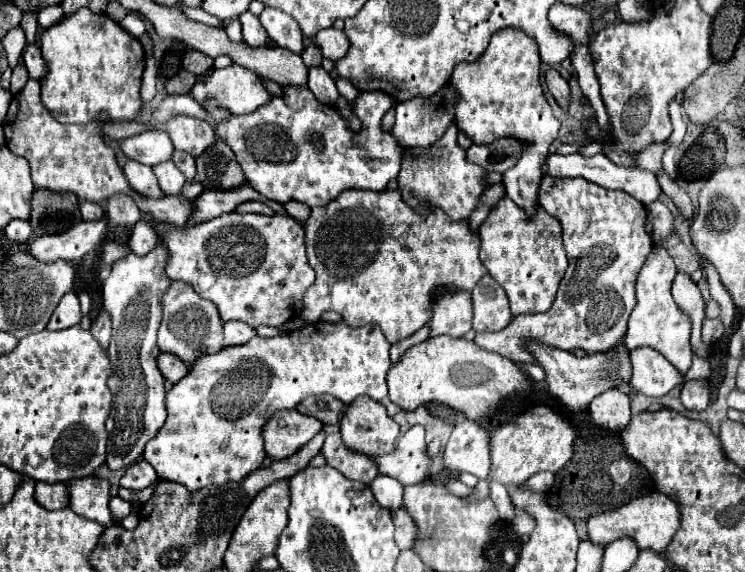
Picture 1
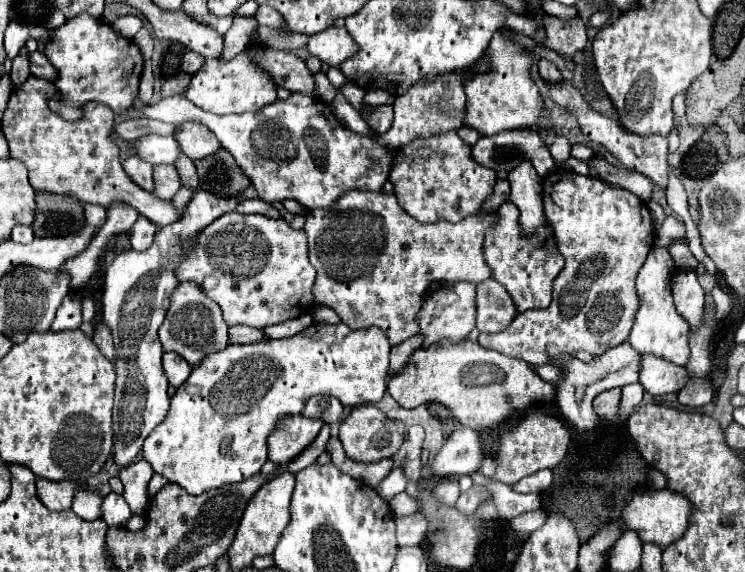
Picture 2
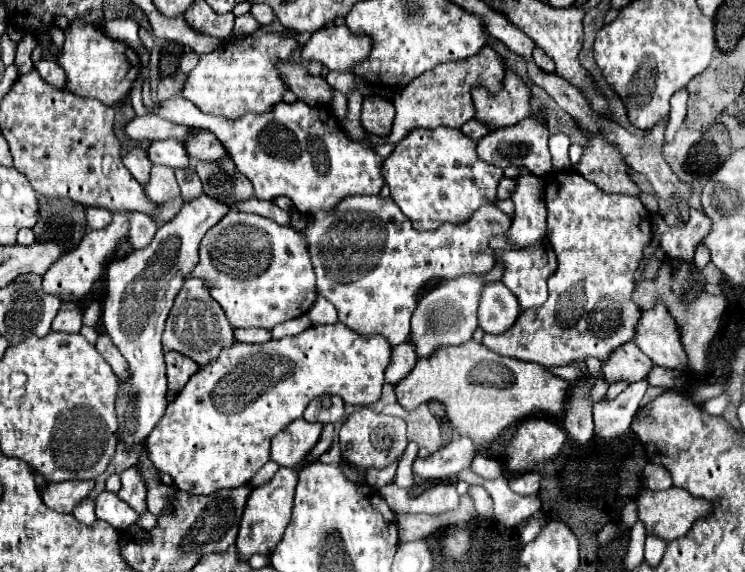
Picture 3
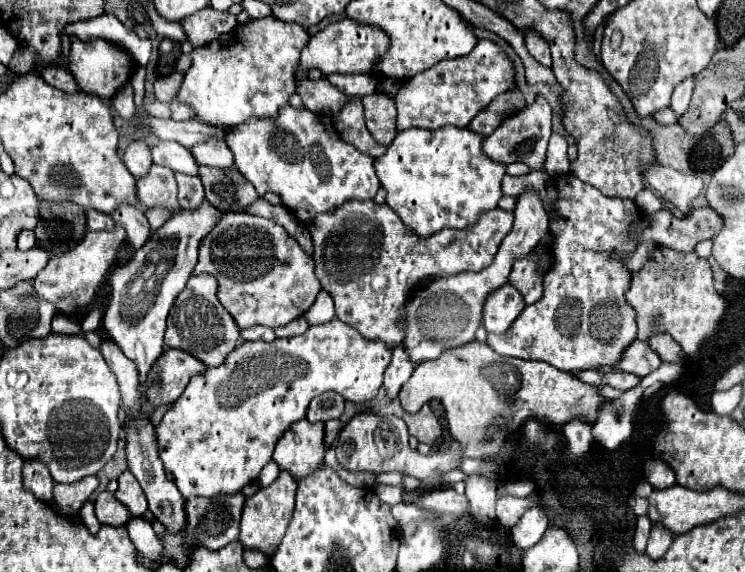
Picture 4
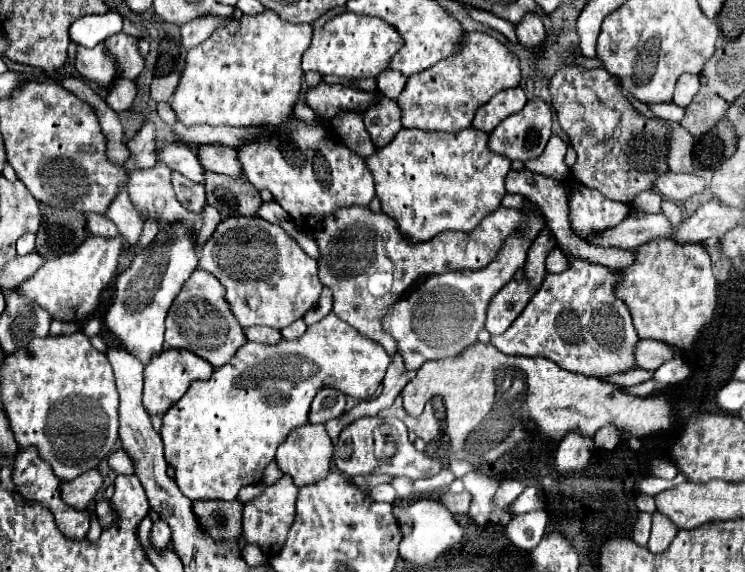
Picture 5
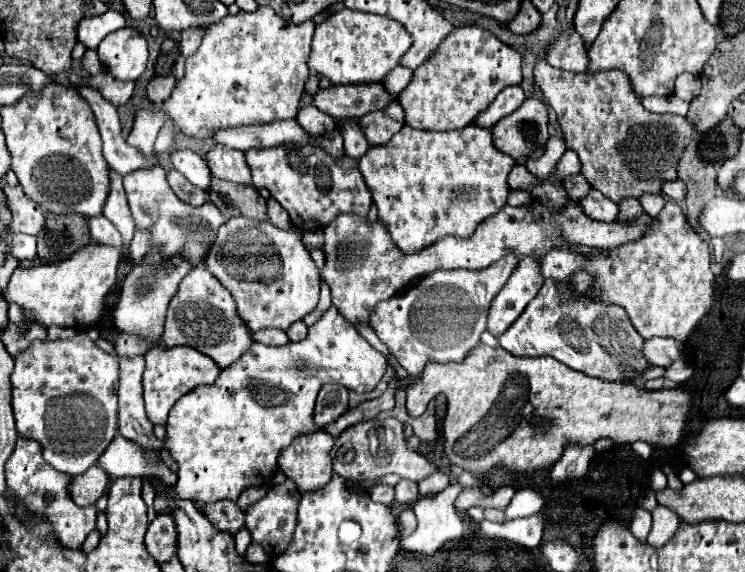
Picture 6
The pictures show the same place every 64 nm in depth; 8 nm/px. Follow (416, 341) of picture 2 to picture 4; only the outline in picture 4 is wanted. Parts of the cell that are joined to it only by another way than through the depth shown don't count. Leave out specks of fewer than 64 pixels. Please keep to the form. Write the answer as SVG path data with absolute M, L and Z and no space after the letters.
M396 346L392 350L392 362L390 362L390 366L386 368L386 374L384 374L386 396L388 398L396 398L398 392L400 392L400 388L404 386L404 382L412 376L412 372L414 372L414 366L408 360L404 348Z

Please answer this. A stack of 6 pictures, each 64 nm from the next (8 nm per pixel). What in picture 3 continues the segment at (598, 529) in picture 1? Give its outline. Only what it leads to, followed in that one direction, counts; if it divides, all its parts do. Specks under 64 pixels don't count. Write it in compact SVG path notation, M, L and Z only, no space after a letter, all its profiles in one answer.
M668 488L668 490L662 490L662 492L654 492L654 490L646 490L640 498L638 498L638 518L646 524L646 530L648 534L656 534L664 540L676 540L676 538L682 538L696 520L700 518L706 518L708 512L712 512L714 506L710 500L706 498L696 498L692 496L688 490L684 488Z

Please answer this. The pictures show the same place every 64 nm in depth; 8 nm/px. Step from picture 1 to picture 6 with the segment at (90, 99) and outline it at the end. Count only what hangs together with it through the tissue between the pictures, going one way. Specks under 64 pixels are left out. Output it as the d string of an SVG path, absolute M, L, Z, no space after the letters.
M86 50L84 58L82 58L82 64L84 64L84 68L86 68L90 74L98 74L98 72L104 72L104 66L100 64L96 50Z

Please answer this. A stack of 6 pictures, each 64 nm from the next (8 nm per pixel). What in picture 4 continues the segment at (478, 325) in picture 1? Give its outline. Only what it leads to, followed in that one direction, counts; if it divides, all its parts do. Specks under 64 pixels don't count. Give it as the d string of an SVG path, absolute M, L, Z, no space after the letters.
M504 284L492 292L484 304L484 328L502 334L518 318L524 306L524 296L512 284Z

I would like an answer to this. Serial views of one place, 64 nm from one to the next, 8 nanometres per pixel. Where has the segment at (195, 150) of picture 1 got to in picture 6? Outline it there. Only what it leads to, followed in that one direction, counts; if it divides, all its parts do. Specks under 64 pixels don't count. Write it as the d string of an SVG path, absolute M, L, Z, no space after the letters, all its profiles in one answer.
M216 144L206 154L206 162L210 166L210 172L220 180L228 180L234 184L246 184L246 186L252 184L250 166L246 162L244 152L240 152L240 150Z

